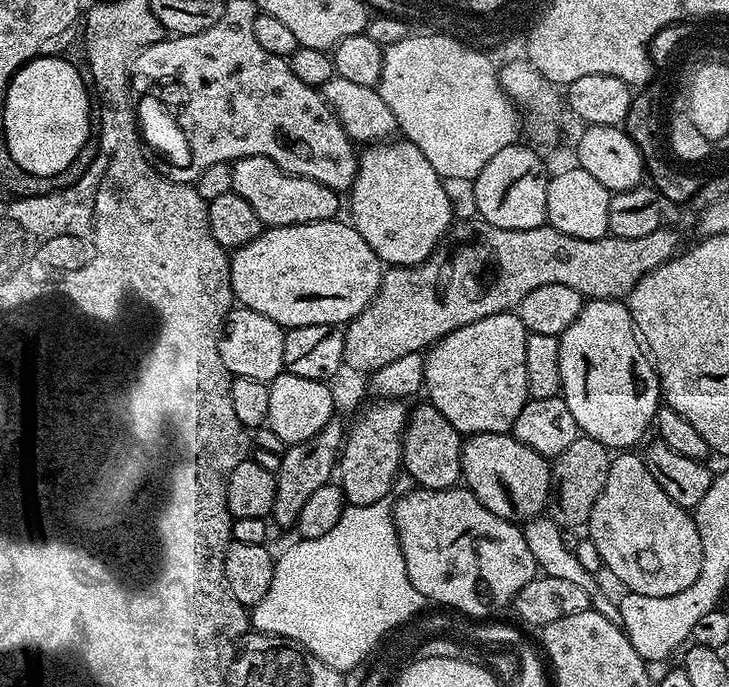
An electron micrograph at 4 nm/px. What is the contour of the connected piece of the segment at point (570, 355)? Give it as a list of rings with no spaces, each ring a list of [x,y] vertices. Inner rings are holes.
[[[589,299],[578,318],[570,322],[570,326],[559,338],[560,390],[566,406],[570,406],[570,414],[574,414],[577,429],[583,435],[602,442],[609,450],[628,450],[636,446],[632,444],[638,443],[653,427],[656,409],[661,407],[662,397],[660,379],[656,376],[649,353],[638,339],[627,303]]]

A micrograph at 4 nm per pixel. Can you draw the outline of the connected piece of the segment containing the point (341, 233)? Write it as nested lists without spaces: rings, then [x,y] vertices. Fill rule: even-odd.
[[[340,218],[319,220],[318,222],[310,222],[309,224],[291,224],[290,226],[282,226],[281,228],[265,227],[260,236],[254,238],[254,242],[237,248],[231,253],[228,265],[230,266],[230,282],[232,283],[232,295],[235,303],[239,307],[249,308],[258,314],[266,314],[266,318],[278,322],[280,327],[285,330],[297,328],[298,326],[314,326],[315,324],[347,325],[349,320],[353,320],[358,314],[362,314],[362,310],[374,298],[382,275],[380,259],[376,257],[374,250],[370,250],[370,246],[366,246],[366,238],[362,238],[362,234],[358,234],[358,230],[352,227],[351,223],[344,221],[343,224]]]

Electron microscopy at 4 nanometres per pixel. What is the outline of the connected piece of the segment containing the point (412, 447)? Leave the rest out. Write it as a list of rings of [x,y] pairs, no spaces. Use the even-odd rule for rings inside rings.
[[[423,402],[408,413],[408,423],[404,426],[402,437],[402,468],[413,481],[413,485],[429,488],[430,490],[442,490],[454,488],[461,483],[460,475],[460,445],[462,433],[432,405],[431,402]]]

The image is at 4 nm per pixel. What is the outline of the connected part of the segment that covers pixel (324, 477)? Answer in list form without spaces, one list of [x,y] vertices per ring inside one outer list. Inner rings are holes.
[[[329,422],[326,427],[319,431],[314,438],[306,442],[292,444],[285,449],[280,458],[279,470],[274,474],[276,477],[275,502],[270,513],[273,525],[280,528],[293,529],[306,501],[326,483],[331,481],[335,473],[340,450],[343,445],[344,430]]]

